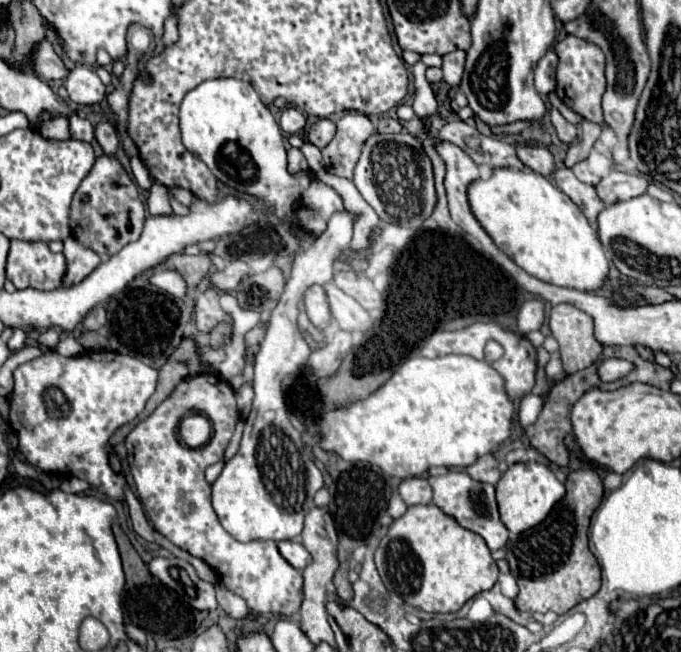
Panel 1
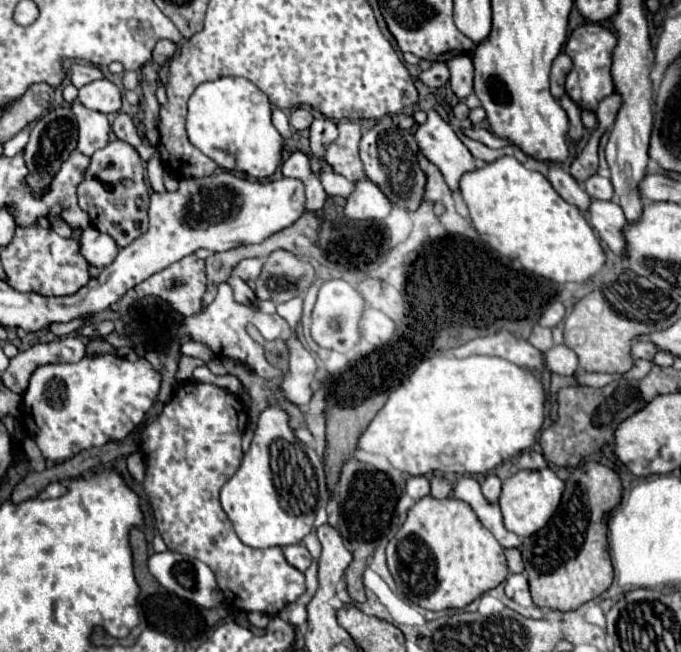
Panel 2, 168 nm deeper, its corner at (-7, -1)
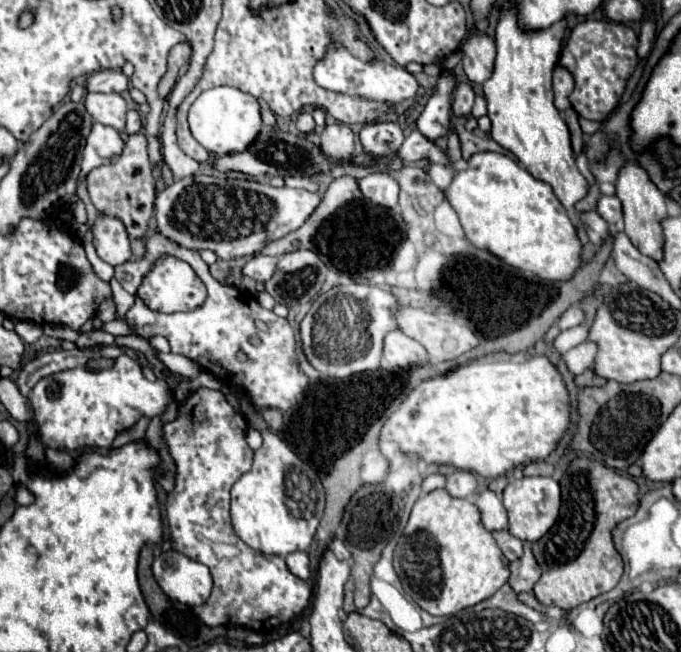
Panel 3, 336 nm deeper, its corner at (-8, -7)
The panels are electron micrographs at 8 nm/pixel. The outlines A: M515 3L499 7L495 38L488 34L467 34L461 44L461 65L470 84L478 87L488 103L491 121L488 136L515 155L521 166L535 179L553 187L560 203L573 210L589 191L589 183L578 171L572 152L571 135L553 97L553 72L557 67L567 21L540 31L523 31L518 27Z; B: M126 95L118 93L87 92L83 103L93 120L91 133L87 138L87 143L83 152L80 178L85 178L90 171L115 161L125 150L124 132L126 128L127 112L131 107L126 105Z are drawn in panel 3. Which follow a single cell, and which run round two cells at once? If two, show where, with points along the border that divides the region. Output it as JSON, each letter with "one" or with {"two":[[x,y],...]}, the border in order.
{"A":{"two":[[495,38],[495,57],[491,75],[478,87]]},"B":{"two":[[93,122],[97,121],[111,126],[122,134]]}}

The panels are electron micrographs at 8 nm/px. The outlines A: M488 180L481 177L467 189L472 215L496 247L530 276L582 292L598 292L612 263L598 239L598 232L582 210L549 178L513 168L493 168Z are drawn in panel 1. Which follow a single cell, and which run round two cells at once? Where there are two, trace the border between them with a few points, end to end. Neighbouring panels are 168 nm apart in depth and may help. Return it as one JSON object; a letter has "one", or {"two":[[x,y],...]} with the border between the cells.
{"A":"one"}

